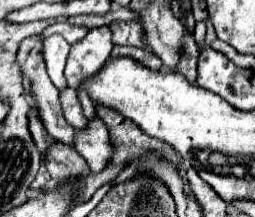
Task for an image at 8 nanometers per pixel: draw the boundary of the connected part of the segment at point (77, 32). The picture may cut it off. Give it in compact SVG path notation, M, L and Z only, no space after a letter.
M55 23L55 25L49 25L49 27L41 33L41 37L45 39L45 37L49 37L49 35L53 35L53 33L59 33L59 35L63 35L69 43L75 43L75 41L79 41L79 39L85 37L87 27L75 27L75 25L69 25L69 23Z

